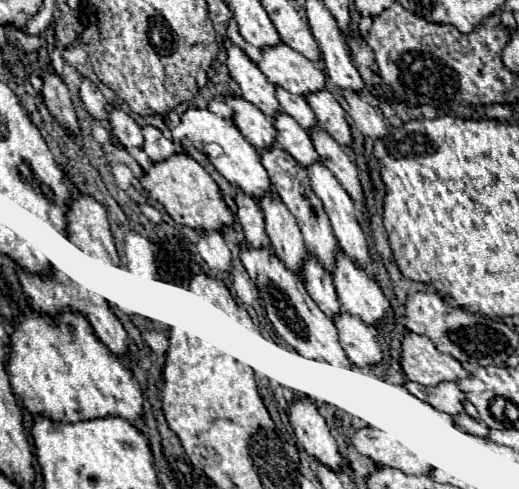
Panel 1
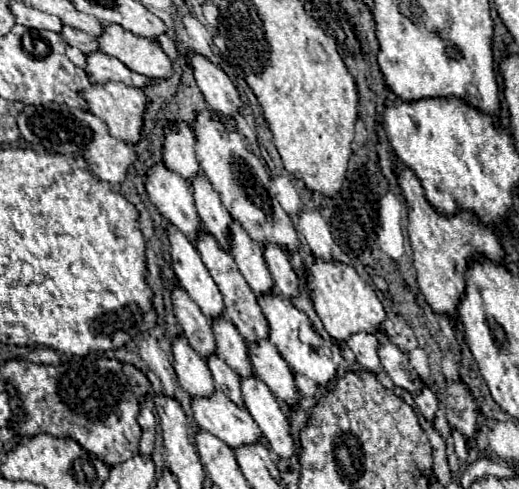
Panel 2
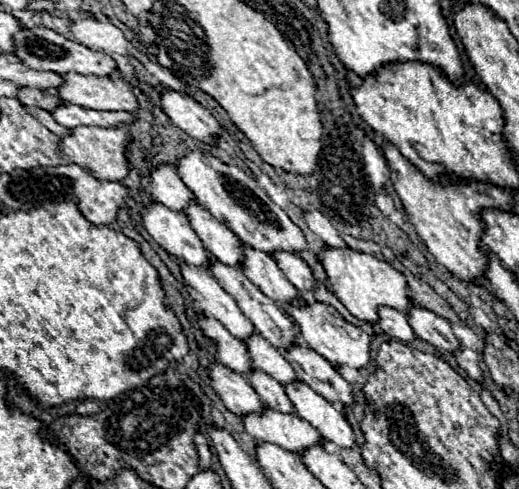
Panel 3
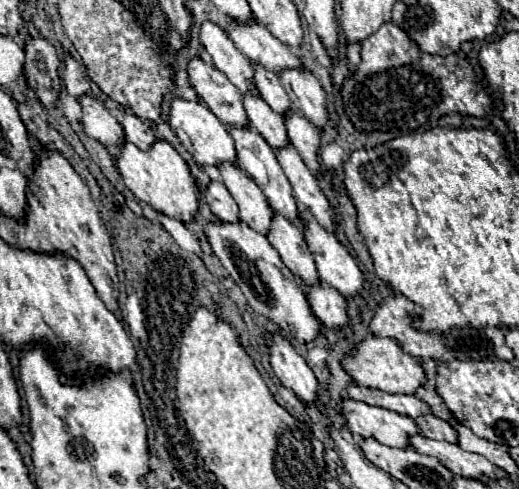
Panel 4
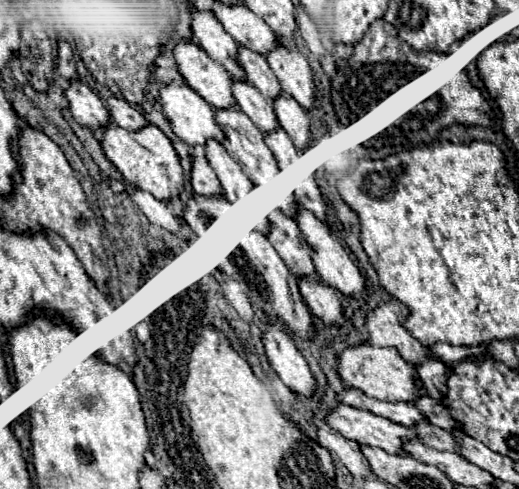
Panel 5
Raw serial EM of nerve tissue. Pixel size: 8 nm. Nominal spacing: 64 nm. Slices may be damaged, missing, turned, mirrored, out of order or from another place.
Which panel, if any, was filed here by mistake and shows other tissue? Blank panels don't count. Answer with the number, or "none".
none

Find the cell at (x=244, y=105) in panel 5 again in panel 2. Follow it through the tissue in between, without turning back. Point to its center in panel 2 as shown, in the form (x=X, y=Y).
(x=231, y=347)

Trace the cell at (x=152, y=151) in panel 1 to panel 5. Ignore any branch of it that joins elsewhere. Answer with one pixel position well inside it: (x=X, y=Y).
(x=132, y=120)

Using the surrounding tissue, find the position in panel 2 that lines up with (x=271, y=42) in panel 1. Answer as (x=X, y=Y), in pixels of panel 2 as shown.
(x=237, y=441)

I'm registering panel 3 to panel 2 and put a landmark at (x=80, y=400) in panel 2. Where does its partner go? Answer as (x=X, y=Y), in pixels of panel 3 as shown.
(x=128, y=442)

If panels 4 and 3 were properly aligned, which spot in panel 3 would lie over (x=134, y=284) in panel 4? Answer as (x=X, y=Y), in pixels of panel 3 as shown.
(x=375, y=181)

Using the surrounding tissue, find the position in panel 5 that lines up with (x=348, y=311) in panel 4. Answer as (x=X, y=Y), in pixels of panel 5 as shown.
(x=354, y=319)

